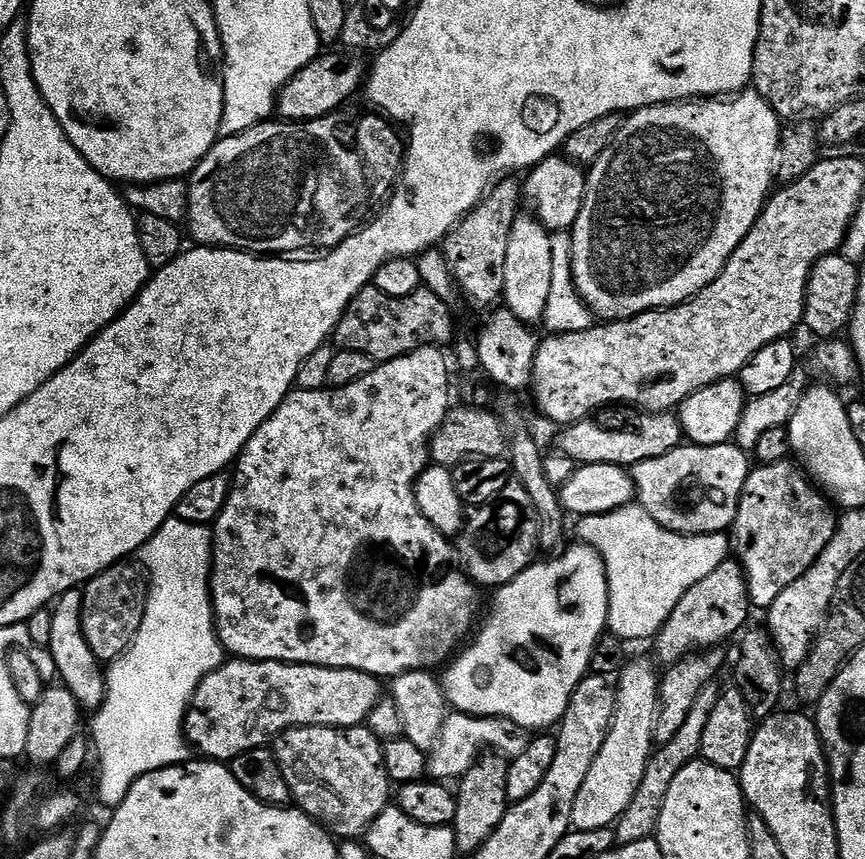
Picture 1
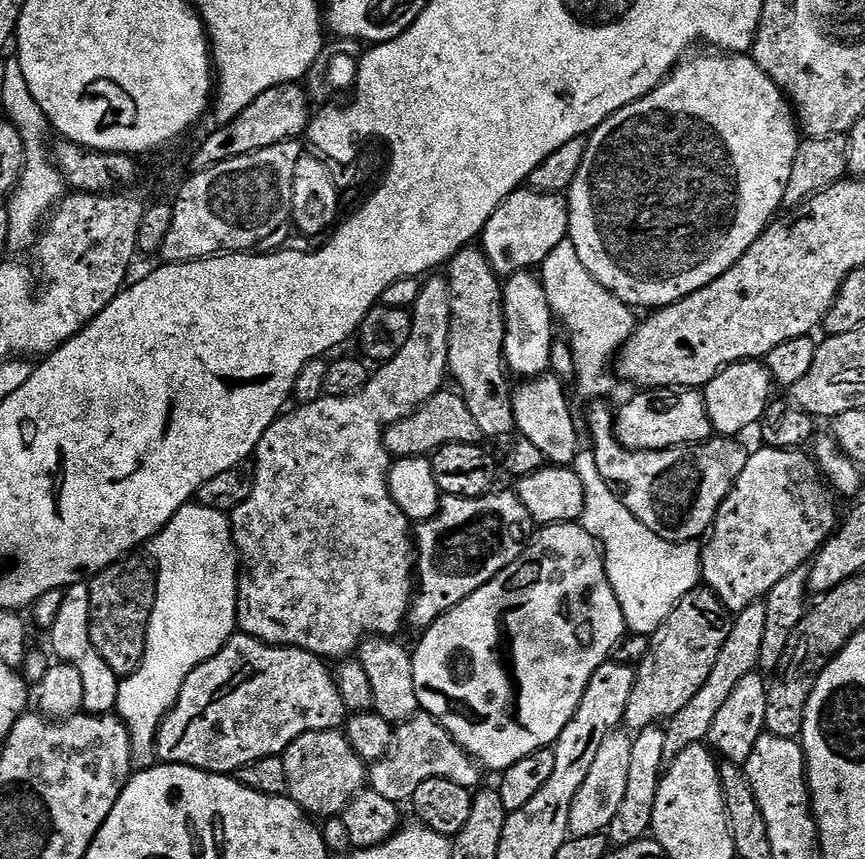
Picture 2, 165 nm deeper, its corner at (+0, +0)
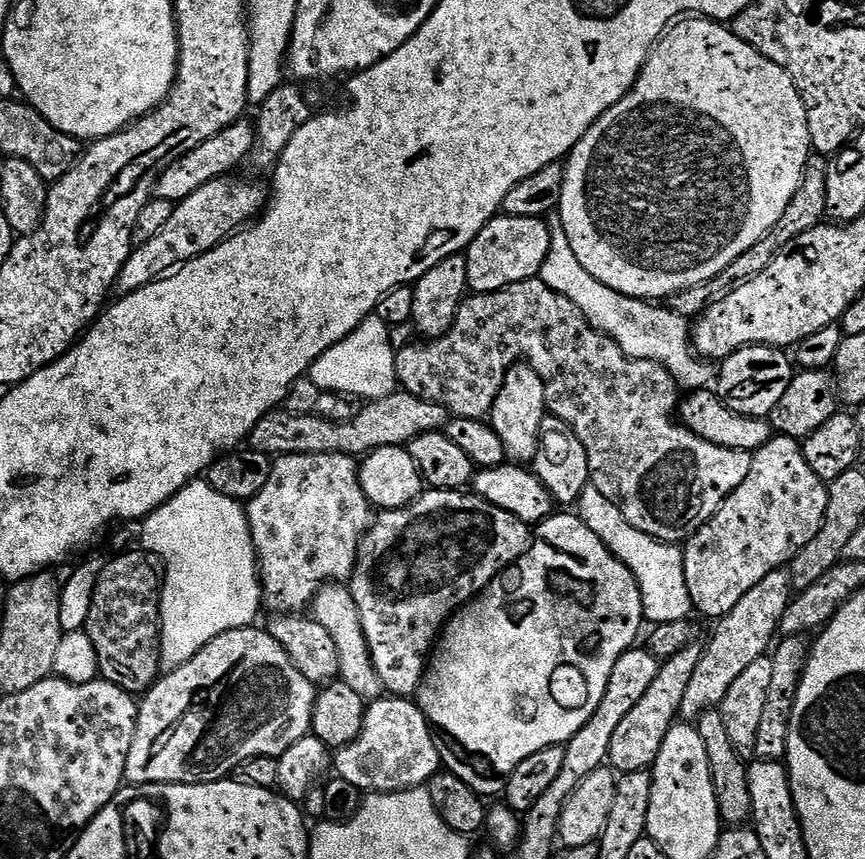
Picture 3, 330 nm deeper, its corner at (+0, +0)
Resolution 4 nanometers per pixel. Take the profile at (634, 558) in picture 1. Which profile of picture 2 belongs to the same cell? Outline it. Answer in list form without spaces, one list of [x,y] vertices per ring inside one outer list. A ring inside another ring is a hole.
[[[581,450],[570,467],[578,474],[578,478],[582,478],[584,487],[584,513],[580,515],[579,523],[583,524],[584,531],[602,549],[604,569],[608,575],[610,586],[618,598],[618,606],[622,606],[627,631],[637,636],[650,638],[656,633],[658,626],[662,626],[662,622],[666,622],[666,618],[670,618],[670,610],[674,610],[674,606],[682,598],[686,598],[686,594],[690,594],[690,590],[694,590],[701,583],[701,545],[696,542],[675,544],[669,540],[658,538],[658,534],[654,534],[646,526],[642,526],[642,522],[638,522],[638,518],[634,518],[634,514],[630,514],[630,510],[626,510],[626,506],[617,498],[616,491],[604,481],[602,474],[598,474],[598,462],[592,457],[591,451]]]

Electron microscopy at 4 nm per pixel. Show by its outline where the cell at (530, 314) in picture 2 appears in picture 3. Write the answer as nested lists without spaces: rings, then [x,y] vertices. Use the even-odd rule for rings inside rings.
[[[517,362],[504,373],[504,381],[498,390],[498,398],[494,398],[494,406],[490,413],[492,429],[502,438],[505,453],[513,461],[531,462],[536,459],[540,450],[540,432],[544,428],[546,415],[546,394],[544,393],[544,379],[526,362]]]

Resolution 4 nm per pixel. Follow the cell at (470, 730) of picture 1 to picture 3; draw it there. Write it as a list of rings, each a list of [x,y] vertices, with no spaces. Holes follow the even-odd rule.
[[[383,696],[367,705],[362,734],[346,747],[337,749],[332,764],[339,779],[351,782],[356,789],[370,794],[401,792],[404,789],[423,787],[442,766],[435,735],[424,712],[415,701],[407,697],[393,696]]]

